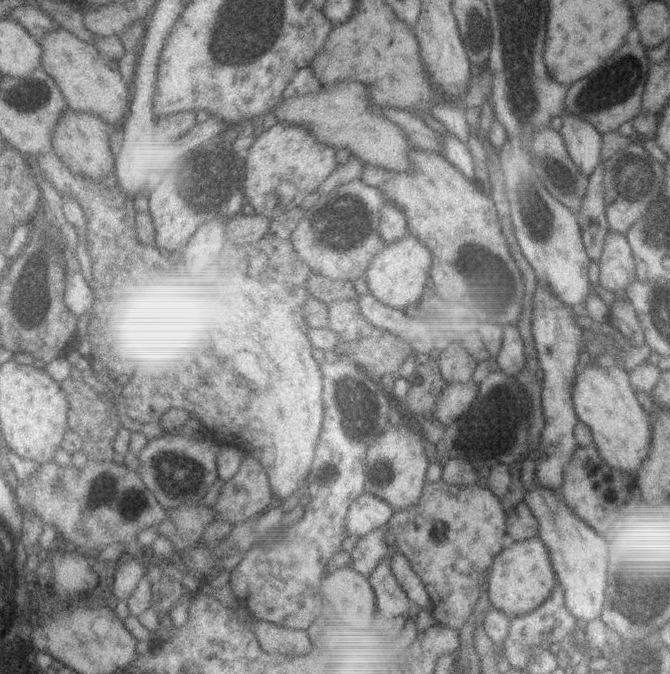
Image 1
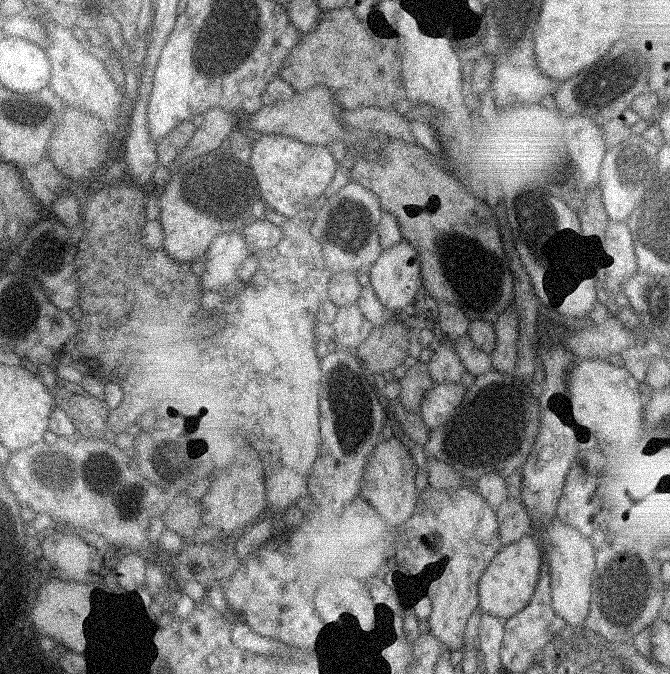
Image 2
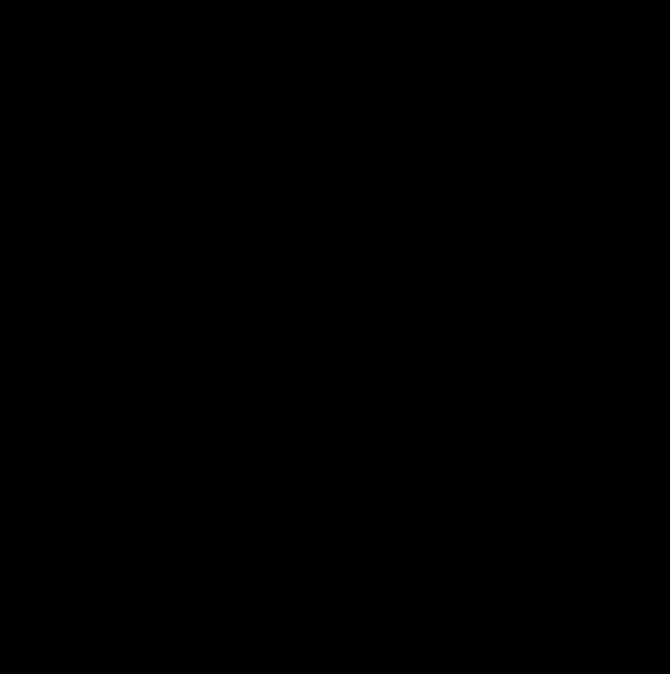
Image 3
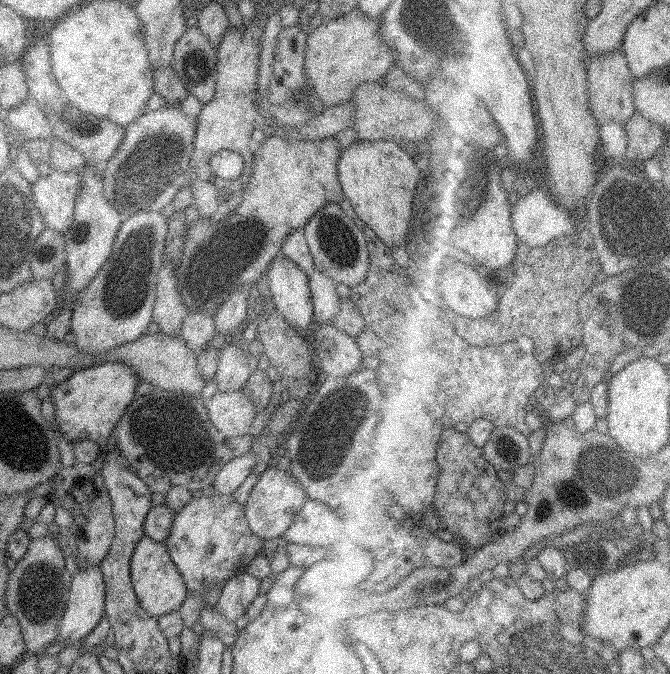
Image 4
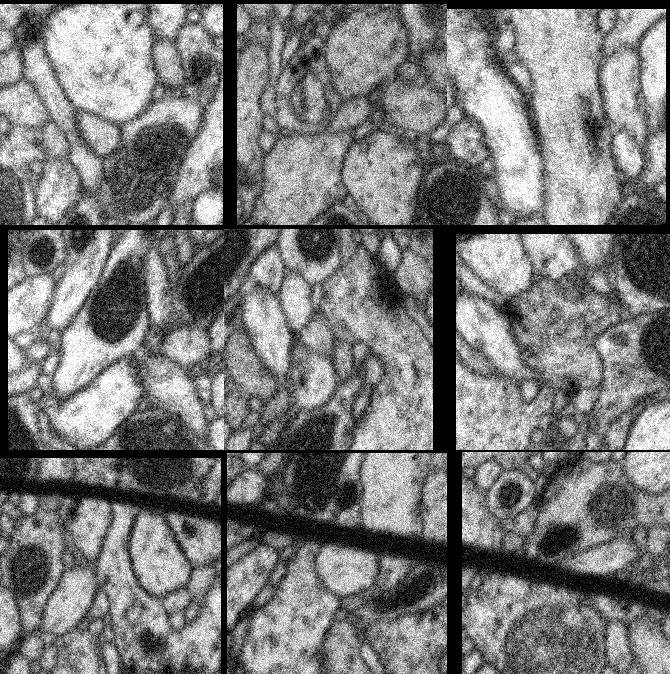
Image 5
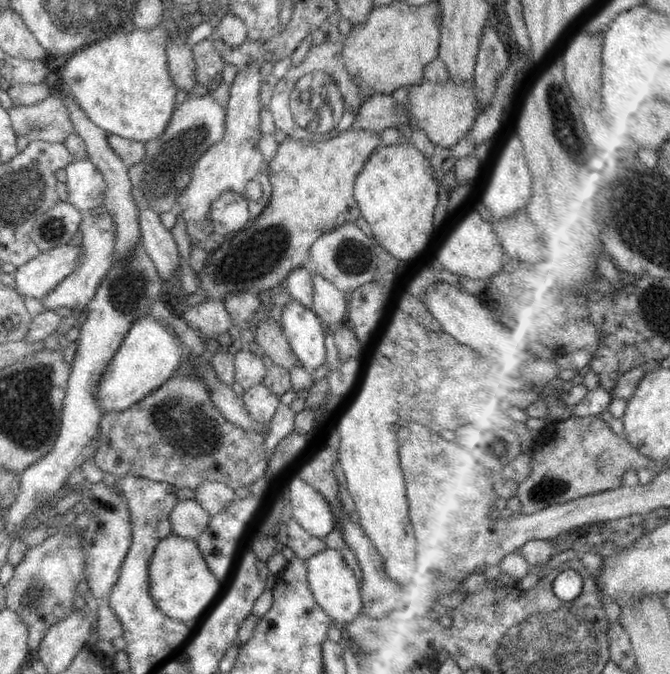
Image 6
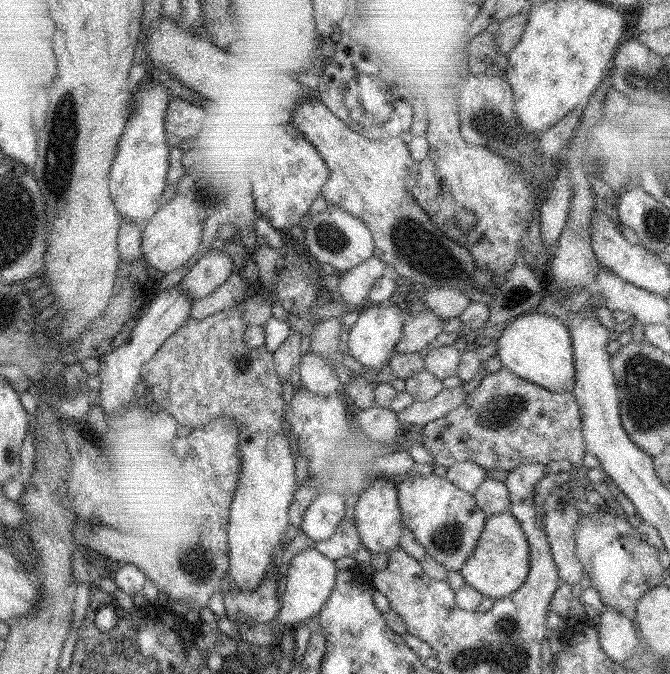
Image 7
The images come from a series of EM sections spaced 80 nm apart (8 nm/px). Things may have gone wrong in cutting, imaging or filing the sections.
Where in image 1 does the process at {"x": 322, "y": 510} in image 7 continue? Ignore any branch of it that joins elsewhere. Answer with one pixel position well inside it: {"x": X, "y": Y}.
{"x": 367, "y": 513}

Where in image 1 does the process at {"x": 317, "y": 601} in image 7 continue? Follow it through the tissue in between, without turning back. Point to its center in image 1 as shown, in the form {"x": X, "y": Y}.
{"x": 349, "y": 593}

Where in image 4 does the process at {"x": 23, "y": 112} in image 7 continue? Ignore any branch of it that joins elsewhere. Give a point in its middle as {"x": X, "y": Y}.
{"x": 661, "y": 35}

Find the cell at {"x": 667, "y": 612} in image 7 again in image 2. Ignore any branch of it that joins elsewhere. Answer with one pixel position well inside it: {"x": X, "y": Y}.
{"x": 666, "y": 650}

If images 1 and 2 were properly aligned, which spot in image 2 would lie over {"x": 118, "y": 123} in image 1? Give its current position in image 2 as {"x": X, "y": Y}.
{"x": 123, "y": 137}

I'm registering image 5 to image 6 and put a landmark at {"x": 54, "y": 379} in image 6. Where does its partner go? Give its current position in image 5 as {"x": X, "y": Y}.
{"x": 32, "y": 409}

